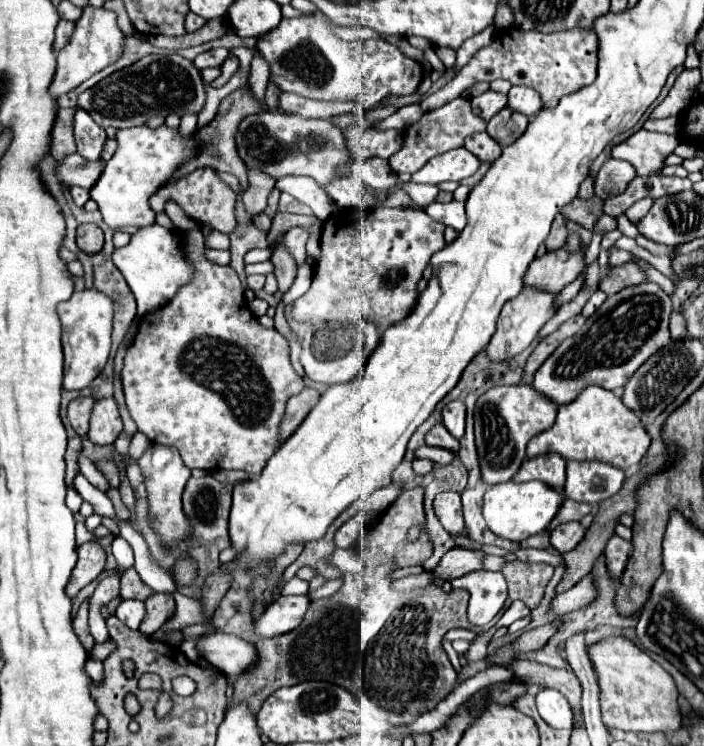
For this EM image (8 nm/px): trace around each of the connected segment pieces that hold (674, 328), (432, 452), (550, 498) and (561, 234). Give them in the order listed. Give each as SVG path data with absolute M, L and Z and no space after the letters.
M671 313L671 337L673 339L687 337L687 323L685 317L679 313Z
M423 445L423 447L415 449L415 457L425 457L425 459L431 459L433 463L449 465L449 463L455 459L455 453L449 453L449 451L445 451L445 449L437 449L437 447Z
M527 481L527 483L497 483L493 485L483 499L483 517L487 527L505 539L521 543L523 539L543 533L549 523L555 519L561 503L565 501L565 493L549 487L541 481Z
M559 213L559 215L555 217L555 221L553 221L553 227L551 227L551 233L549 233L549 237L545 239L545 245L547 245L547 249L561 247L561 245L565 243L567 235L569 235L569 231L567 231L567 227L565 227L565 217Z

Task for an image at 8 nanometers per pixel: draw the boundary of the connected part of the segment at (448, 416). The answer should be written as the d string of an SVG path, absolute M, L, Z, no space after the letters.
M451 401L443 407L443 425L451 431L455 439L461 439L465 433L465 403L463 401Z

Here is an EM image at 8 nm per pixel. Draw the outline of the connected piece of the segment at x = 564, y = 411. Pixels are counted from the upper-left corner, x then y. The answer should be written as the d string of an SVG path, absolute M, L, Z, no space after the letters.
M593 385L593 387L587 387L569 405L559 407L553 427L529 441L527 457L557 451L567 461L569 459L577 459L577 461L597 459L597 461L605 461L613 467L627 471L639 465L649 445L651 445L651 437L645 431L641 419L629 407L625 407L617 395L613 395L611 391L605 391L603 387Z

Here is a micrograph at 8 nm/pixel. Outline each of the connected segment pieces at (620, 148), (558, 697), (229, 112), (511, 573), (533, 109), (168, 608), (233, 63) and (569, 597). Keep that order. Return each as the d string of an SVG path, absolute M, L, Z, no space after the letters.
M639 129L635 135L613 147L613 157L629 161L639 177L655 175L665 167L667 155L671 155L677 145L679 141L673 135Z
M543 689L537 695L539 715L555 729L573 729L573 711L565 697L555 689Z
M243 85L243 87L237 89L235 93L227 95L227 97L221 101L215 119L213 119L209 125L205 125L205 127L199 129L201 139L205 139L205 141L209 143L209 147L205 147L205 151L201 151L201 155L197 155L197 159L193 159L193 163L187 163L185 167L181 167L181 171L177 171L177 175L173 175L173 179L181 177L181 175L187 175L187 173L193 173L197 167L213 167L215 171L227 171L227 173L235 175L235 177L239 179L239 183L241 183L241 189L245 191L245 189L249 187L249 181L247 181L247 167L245 167L245 163L241 163L239 155L235 153L235 143L233 143L233 139L235 139L235 133L237 133L237 123L241 123L241 119L243 119L245 115L255 113L255 109L265 109L265 105L261 105L261 103L253 97L249 85Z
M509 561L507 563L507 583L509 599L505 601L503 611L515 601L521 599L529 609L535 609L545 593L547 583L553 577L553 567L547 563L527 563L527 561Z
M511 87L509 107L527 117L533 117L543 107L543 101L537 95L537 91L533 91L531 87Z
M169 593L151 595L145 601L145 607L147 607L147 617L145 617L145 623L141 623L141 633L145 633L145 635L153 635L175 613L175 601Z
M231 53L231 55L227 57L227 61L223 63L223 67L221 67L221 77L217 77L211 85L213 85L213 87L223 87L237 69L239 69L239 59Z
M587 575L583 577L575 587L567 589L565 593L557 595L555 601L553 601L553 609L557 613L557 617L563 617L567 615L569 611L575 611L575 609L581 609L585 607L589 601L595 599L595 587L593 587L593 577Z

